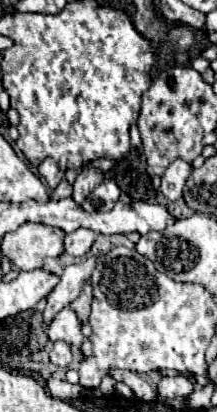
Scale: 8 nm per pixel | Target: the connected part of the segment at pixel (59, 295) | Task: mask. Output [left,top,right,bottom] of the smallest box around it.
[43,257,95,327]

